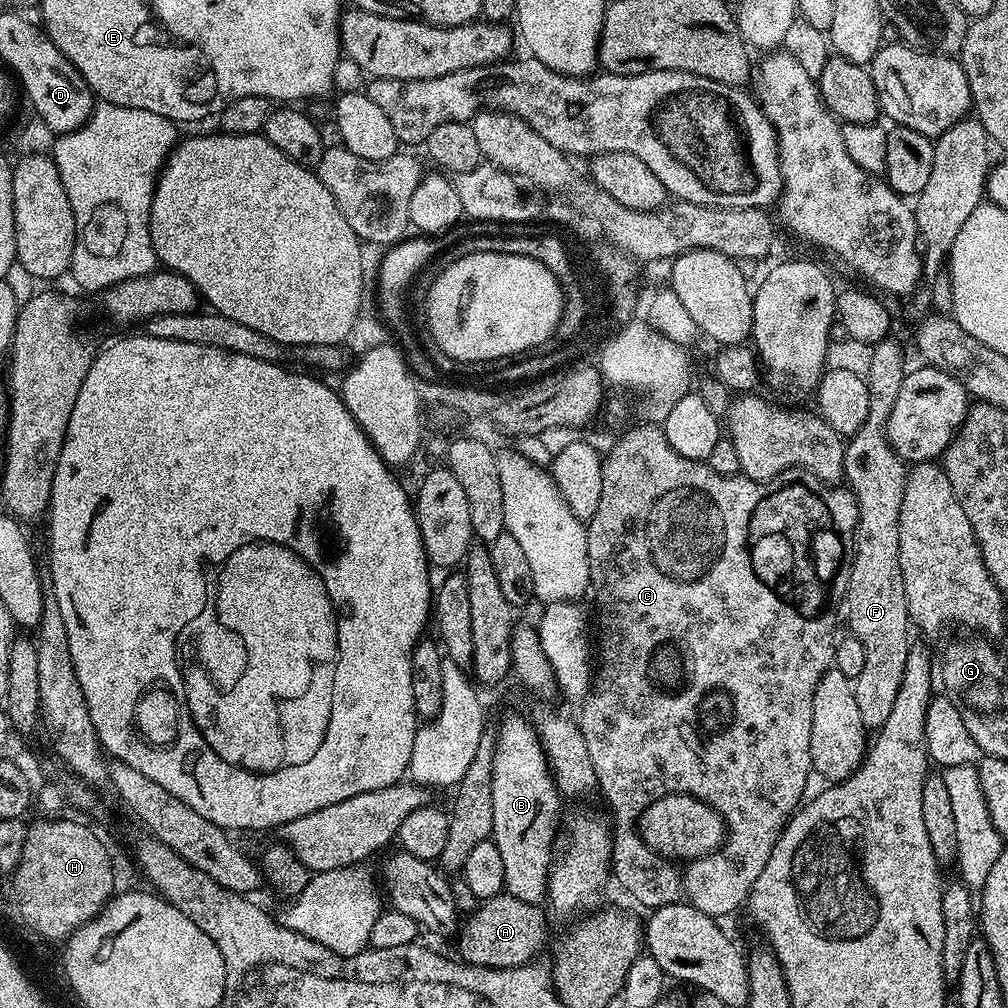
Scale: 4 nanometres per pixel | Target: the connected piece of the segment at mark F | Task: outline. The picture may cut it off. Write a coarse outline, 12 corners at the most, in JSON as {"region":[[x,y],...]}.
{"region":[[887,421],[844,450],[859,510],[844,609],[860,688],[899,688],[910,645],[898,554],[906,468]]}

